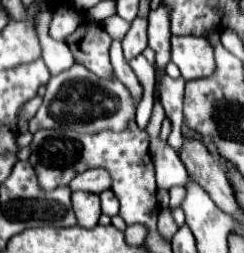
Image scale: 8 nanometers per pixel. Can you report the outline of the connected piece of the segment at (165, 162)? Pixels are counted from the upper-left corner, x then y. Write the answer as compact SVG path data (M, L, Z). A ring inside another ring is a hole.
M154 90L154 108L152 108L150 122L146 126L146 134L150 136L150 154L156 166L156 182L158 182L158 188L164 188L164 190L170 190L172 186L186 188L190 184L186 166L178 158L176 150L166 140L160 140L160 124L164 118L166 114L160 104L160 94L158 90Z

